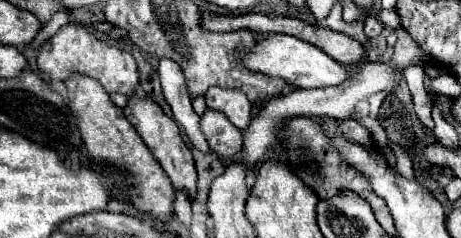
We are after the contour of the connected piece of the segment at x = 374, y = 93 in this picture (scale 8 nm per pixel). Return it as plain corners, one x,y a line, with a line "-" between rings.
398,28
396,30
398,40
394,46
394,54
390,60
386,62
366,62
362,66
360,72
356,72
350,82
344,82
342,86
332,86
332,88
318,88
318,90
294,90
286,96
278,96
272,98
270,102
266,102
262,106
262,110
258,110
258,116
250,122
248,130
244,132
244,160
258,160
264,156
266,148
274,142
274,132
280,128
280,124
288,118
294,116
310,116
310,118
320,118
320,116
330,116
336,120
358,120
362,126
368,128
368,132
372,134
374,142
384,148
388,146
388,138
386,132
382,130
380,118
378,118
378,110
382,106
382,102
386,100
386,96
392,92
394,82
396,82
396,72
404,70
408,66
424,66
424,62
428,60
426,54
422,54
422,50
418,50
418,44
410,38
410,34
406,34
406,30

